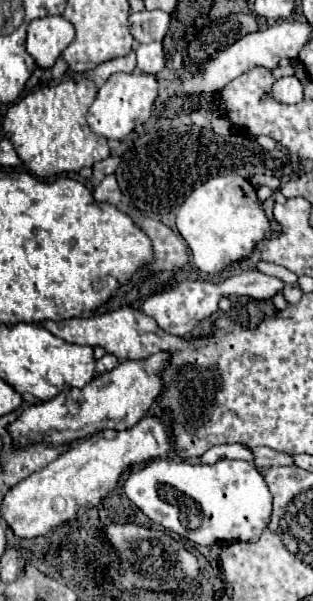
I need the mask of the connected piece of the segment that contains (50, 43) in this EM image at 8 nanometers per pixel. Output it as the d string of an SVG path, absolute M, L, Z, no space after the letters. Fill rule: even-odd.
M61 16L33 20L27 32L27 52L39 68L51 68L73 38L75 28Z

